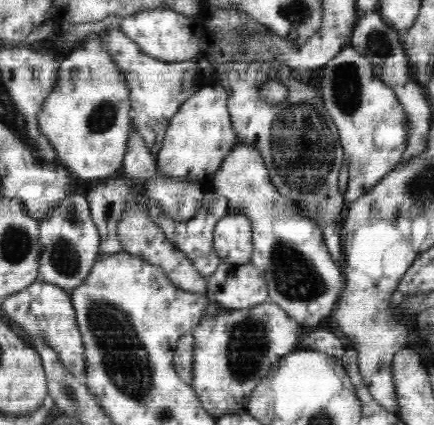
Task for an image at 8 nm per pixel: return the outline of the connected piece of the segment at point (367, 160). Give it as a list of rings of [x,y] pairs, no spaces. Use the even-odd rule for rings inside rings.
[[[350,46],[320,68],[319,79],[315,86],[323,98],[325,110],[337,124],[345,165],[349,170],[348,189],[344,194],[349,205],[370,193],[371,189],[402,161],[409,131],[407,114],[393,88],[381,81],[372,63]],[[383,123],[389,125],[381,132],[379,127],[384,127]],[[375,133],[380,133],[382,137],[382,142],[378,145],[375,145]]]

